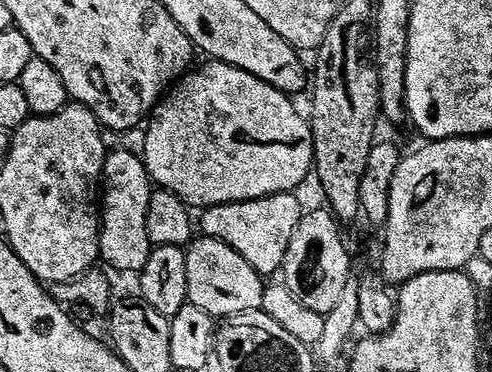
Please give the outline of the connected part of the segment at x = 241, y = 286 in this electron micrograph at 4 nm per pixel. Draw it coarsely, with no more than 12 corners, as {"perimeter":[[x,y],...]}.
{"perimeter":[[186,246],[187,300],[216,319],[258,309],[264,278],[233,247]]}

